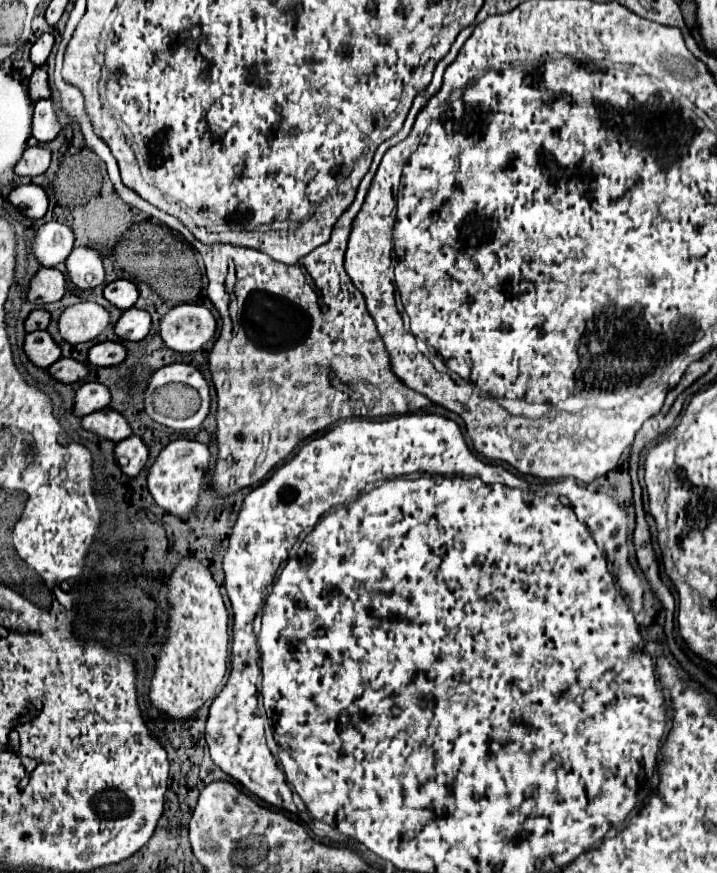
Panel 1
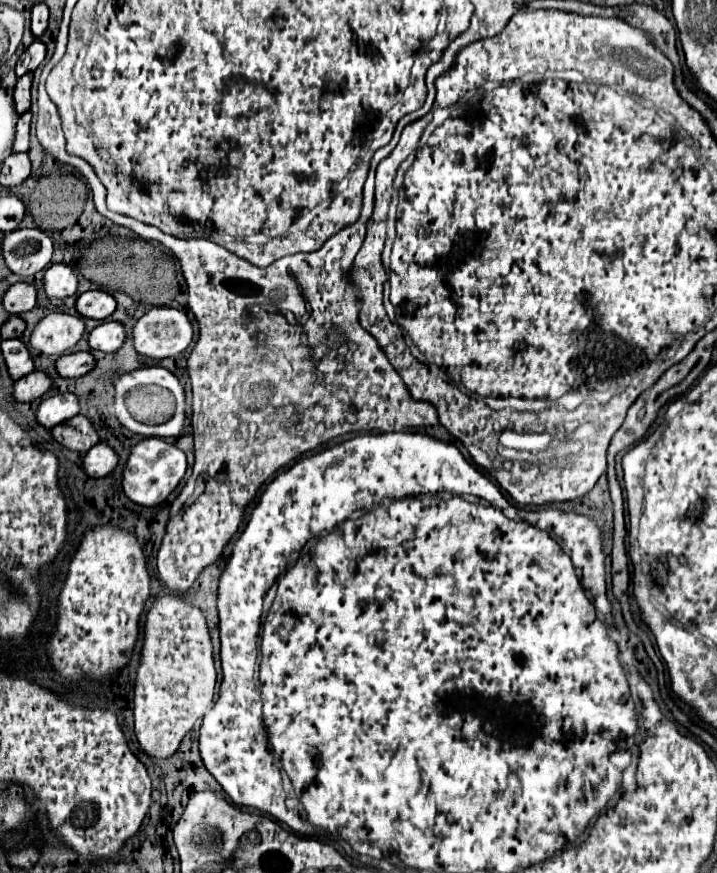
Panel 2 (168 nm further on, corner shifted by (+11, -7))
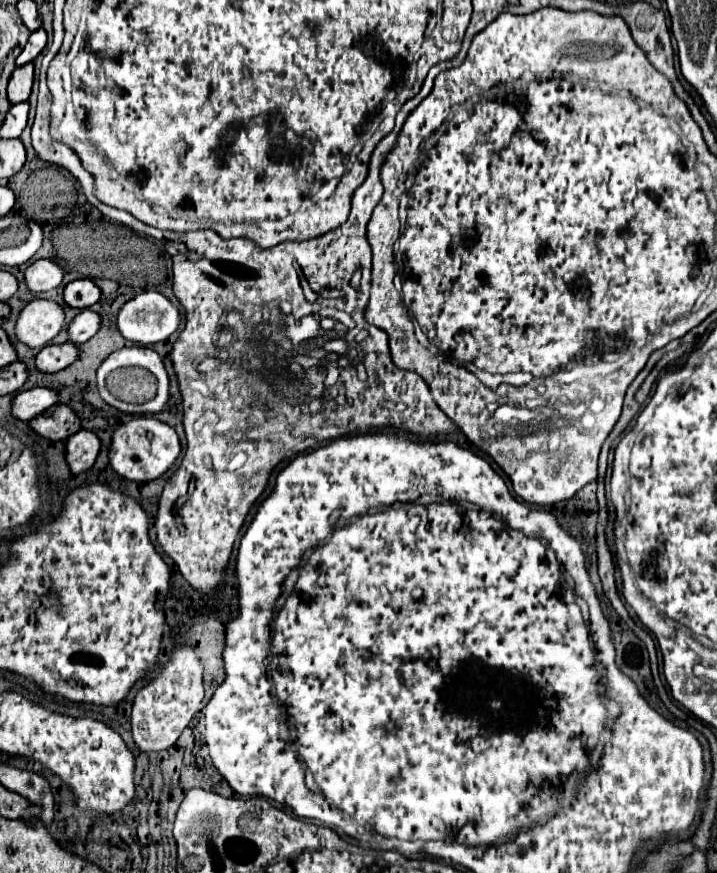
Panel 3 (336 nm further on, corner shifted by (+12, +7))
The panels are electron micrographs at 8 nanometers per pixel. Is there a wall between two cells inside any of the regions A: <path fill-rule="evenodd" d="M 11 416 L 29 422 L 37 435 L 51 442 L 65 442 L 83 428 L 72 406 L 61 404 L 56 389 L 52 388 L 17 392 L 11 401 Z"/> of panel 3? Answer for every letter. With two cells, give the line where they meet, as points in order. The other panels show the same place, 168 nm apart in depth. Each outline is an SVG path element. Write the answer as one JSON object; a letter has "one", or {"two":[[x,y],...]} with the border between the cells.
{"A":{"two":[[59,403],[53,404],[40,412],[29,422]]}}

